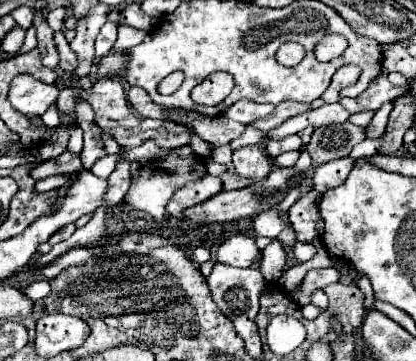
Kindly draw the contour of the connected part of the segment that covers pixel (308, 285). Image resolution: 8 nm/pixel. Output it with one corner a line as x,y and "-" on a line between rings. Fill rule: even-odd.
321,268
321,270
309,270
307,276
303,278
303,294
299,298
295,298
295,302
299,306
305,306
309,302
309,294
317,288
325,288
333,282
339,280
339,272
335,268

